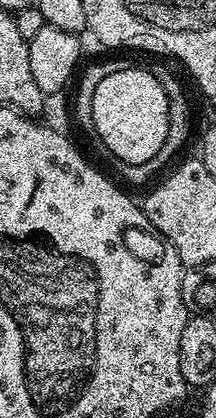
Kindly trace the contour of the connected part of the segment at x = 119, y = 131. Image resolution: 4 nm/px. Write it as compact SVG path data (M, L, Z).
M135 67L124 71L114 71L99 83L94 90L93 130L100 136L100 141L112 152L111 156L126 164L144 164L158 151L162 151L162 143L168 134L168 100L166 91L162 91L162 83L147 68Z

